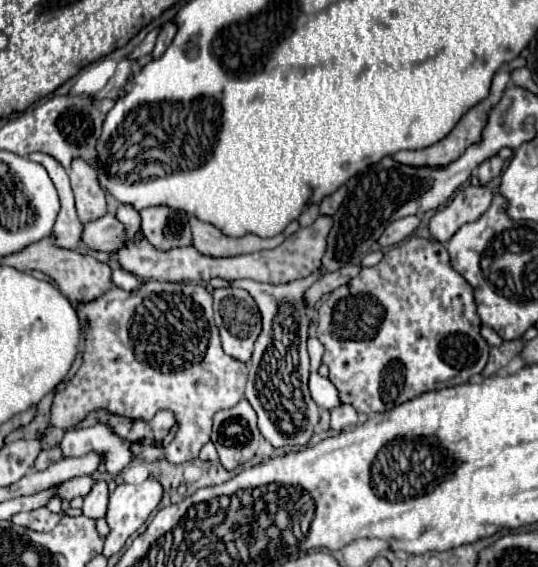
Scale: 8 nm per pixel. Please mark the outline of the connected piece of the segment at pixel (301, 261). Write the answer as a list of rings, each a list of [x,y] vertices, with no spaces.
[[[120,203],[116,215],[126,225],[126,235],[128,235],[128,243],[120,251],[116,251],[116,259],[120,261],[122,269],[142,279],[158,279],[158,281],[198,281],[198,279],[210,281],[212,277],[222,277],[230,281],[230,279],[248,277],[252,281],[264,281],[264,283],[288,283],[294,279],[302,279],[320,267],[322,263],[320,259],[326,251],[326,237],[332,227],[332,219],[328,215],[320,215],[312,225],[300,227],[296,233],[286,237],[284,243],[276,249],[256,251],[256,253],[236,255],[236,257],[210,257],[210,255],[198,253],[192,245],[174,247],[172,251],[160,251],[152,247],[152,243],[148,243],[146,239],[132,243],[130,239],[134,239],[136,229],[140,227],[140,213],[134,207]]]

